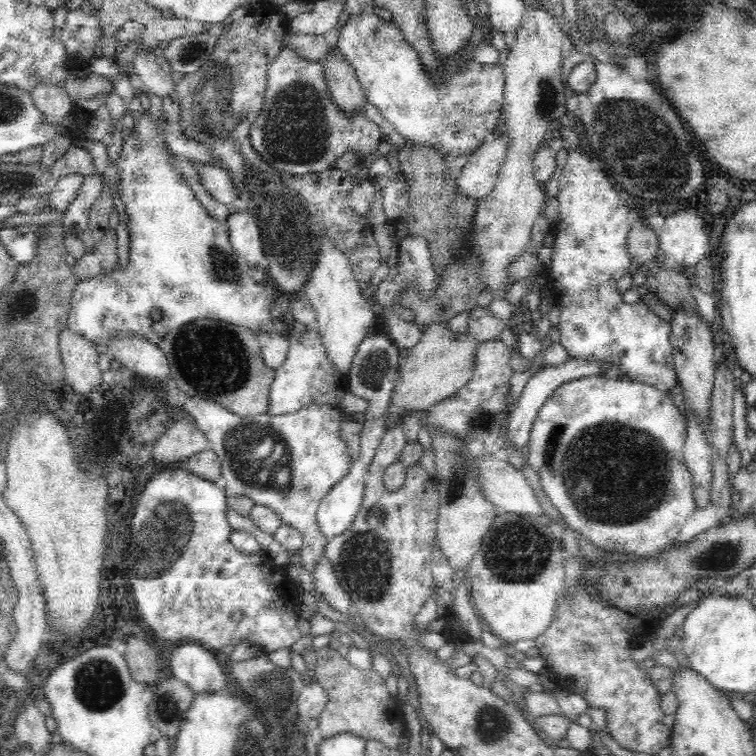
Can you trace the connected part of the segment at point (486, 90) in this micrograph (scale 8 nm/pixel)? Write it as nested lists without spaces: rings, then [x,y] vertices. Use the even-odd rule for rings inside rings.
[[[368,12],[350,16],[344,22],[336,48],[354,68],[366,102],[374,104],[406,142],[428,148],[436,146],[446,158],[458,158],[476,154],[492,138],[506,94],[506,66],[498,64],[496,58],[492,66],[464,60],[452,72],[436,70],[436,76],[432,76],[398,26]]]

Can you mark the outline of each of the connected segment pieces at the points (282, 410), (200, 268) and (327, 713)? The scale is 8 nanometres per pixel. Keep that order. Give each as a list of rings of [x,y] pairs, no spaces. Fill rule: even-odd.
[[[306,328],[304,332],[292,332],[288,336],[290,352],[286,362],[276,370],[276,378],[270,384],[270,416],[288,416],[306,406],[340,406],[348,392],[348,380],[330,362],[326,346],[318,328]]]
[[[138,100],[138,104],[144,108],[140,116],[134,118],[136,130],[124,138],[122,142],[122,156],[116,162],[118,170],[118,190],[120,198],[126,206],[126,212],[130,216],[128,230],[130,230],[130,260],[128,268],[122,270],[116,266],[112,272],[100,272],[98,276],[90,276],[88,280],[78,280],[72,300],[70,300],[70,312],[68,312],[68,328],[84,336],[92,344],[108,344],[118,334],[136,334],[142,336],[142,340],[148,340],[158,346],[158,342],[168,336],[172,328],[180,328],[186,322],[192,320],[220,320],[228,322],[240,328],[248,328],[256,332],[258,336],[262,330],[270,336],[276,334],[274,330],[274,316],[270,312],[268,294],[262,284],[254,282],[248,274],[250,266],[246,260],[242,260],[232,244],[228,226],[216,222],[208,210],[196,200],[194,192],[186,186],[186,182],[180,178],[180,172],[176,172],[170,166],[170,150],[168,144],[164,144],[164,134],[160,130],[162,124],[168,124],[168,120],[162,116],[160,120],[152,120],[146,114],[148,104],[142,104],[144,100]],[[160,312],[162,320],[154,322],[154,314]]]
[[[330,646],[316,650],[316,660],[318,660],[316,680],[328,692],[328,704],[324,706],[318,718],[318,730],[324,740],[334,738],[338,734],[356,734],[366,742],[380,740],[392,750],[410,742],[406,740],[408,728],[406,728],[404,712],[396,696],[388,692],[386,680],[382,680],[380,672],[374,672],[374,670],[364,672],[360,668],[354,668],[344,656],[340,656]]]

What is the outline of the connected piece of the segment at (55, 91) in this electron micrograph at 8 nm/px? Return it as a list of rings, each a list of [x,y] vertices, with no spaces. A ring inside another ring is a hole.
[[[38,82],[32,90],[32,98],[36,102],[36,108],[44,114],[46,124],[60,124],[74,112],[74,102],[64,92],[64,88]]]

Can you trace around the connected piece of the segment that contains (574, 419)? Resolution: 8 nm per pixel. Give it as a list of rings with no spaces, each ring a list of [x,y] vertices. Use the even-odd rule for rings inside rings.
[[[586,376],[580,380],[570,380],[562,384],[542,406],[532,438],[530,438],[530,448],[528,448],[528,464],[530,468],[540,476],[542,490],[550,498],[550,502],[558,508],[558,512],[564,516],[564,522],[568,528],[572,528],[576,534],[582,534],[584,538],[590,540],[590,544],[598,550],[604,552],[624,552],[624,554],[636,554],[636,556],[650,556],[664,552],[666,548],[678,544],[678,536],[684,530],[686,520],[696,512],[696,500],[694,500],[694,480],[684,464],[684,444],[688,440],[688,424],[680,410],[676,408],[674,400],[668,394],[662,394],[662,390],[642,384],[642,382],[632,382],[632,380],[620,380],[616,376]]]

